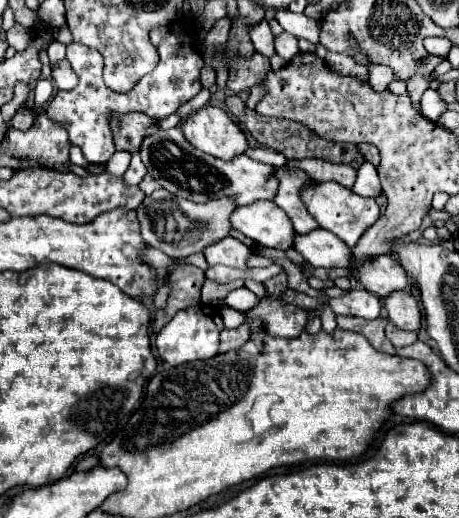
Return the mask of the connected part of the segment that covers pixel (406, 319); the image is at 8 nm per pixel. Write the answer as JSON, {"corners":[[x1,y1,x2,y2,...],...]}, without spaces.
{"corners":[[406,292,390,294,388,298,384,298,384,306,390,314,390,320,398,328,412,330,412,332,418,332,422,328,422,312,412,294,406,294]]}

